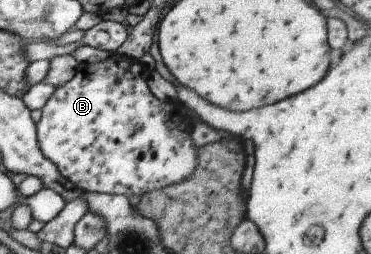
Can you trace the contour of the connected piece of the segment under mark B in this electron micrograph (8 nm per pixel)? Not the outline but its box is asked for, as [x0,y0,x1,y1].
[35,54,198,199]

